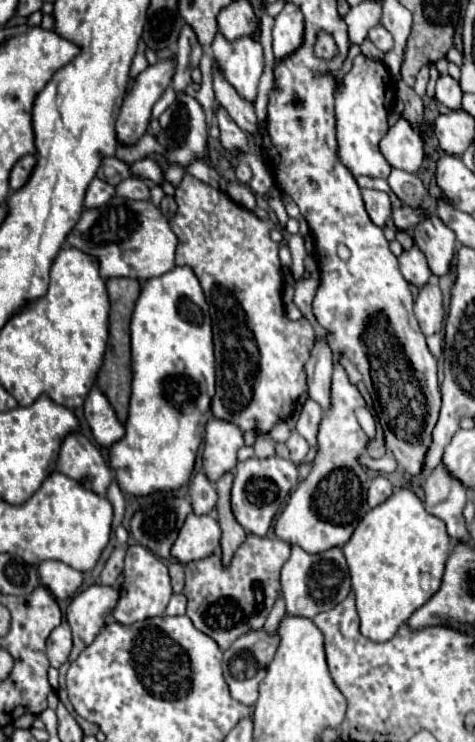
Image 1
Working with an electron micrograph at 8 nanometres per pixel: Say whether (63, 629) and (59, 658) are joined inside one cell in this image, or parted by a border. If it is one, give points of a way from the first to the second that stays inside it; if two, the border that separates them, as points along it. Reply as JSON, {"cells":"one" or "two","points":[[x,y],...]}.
{"cells":"one","points":[[62,644]]}

